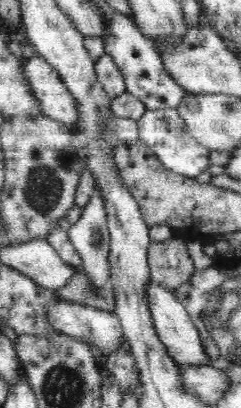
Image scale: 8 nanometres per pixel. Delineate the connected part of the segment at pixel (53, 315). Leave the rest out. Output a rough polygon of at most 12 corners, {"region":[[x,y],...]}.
{"region":[[61,300],[46,319],[106,356],[123,342],[110,311]]}

